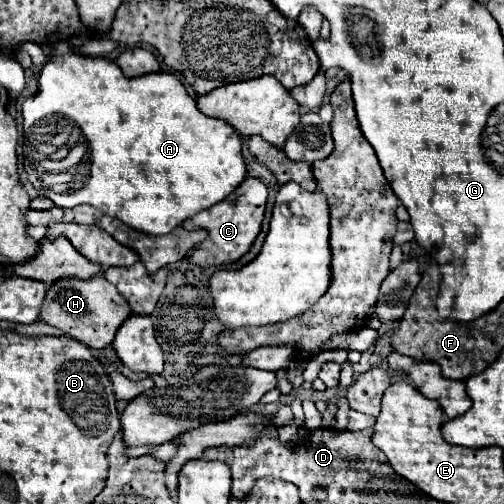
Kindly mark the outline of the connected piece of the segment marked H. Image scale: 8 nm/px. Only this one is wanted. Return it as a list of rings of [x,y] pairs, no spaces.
[[[102,271],[90,277],[88,281],[74,277],[54,281],[52,285],[48,285],[48,293],[40,309],[42,321],[46,321],[52,327],[58,327],[66,335],[78,337],[78,341],[82,341],[92,349],[102,349],[112,345],[116,329],[130,313],[132,311],[128,309],[128,303],[120,297],[118,289],[106,281]]]

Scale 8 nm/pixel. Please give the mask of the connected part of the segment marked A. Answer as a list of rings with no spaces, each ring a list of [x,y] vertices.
[[[64,41],[52,47],[52,55],[40,73],[36,95],[28,97],[22,105],[22,117],[26,145],[52,143],[56,135],[74,135],[76,147],[62,161],[52,161],[38,151],[26,151],[24,169],[40,195],[64,209],[82,203],[106,209],[122,223],[150,235],[170,233],[170,229],[178,227],[184,219],[226,199],[246,177],[242,145],[236,131],[226,121],[206,117],[172,73],[158,71],[128,79],[114,61],[82,55],[76,47]]]

